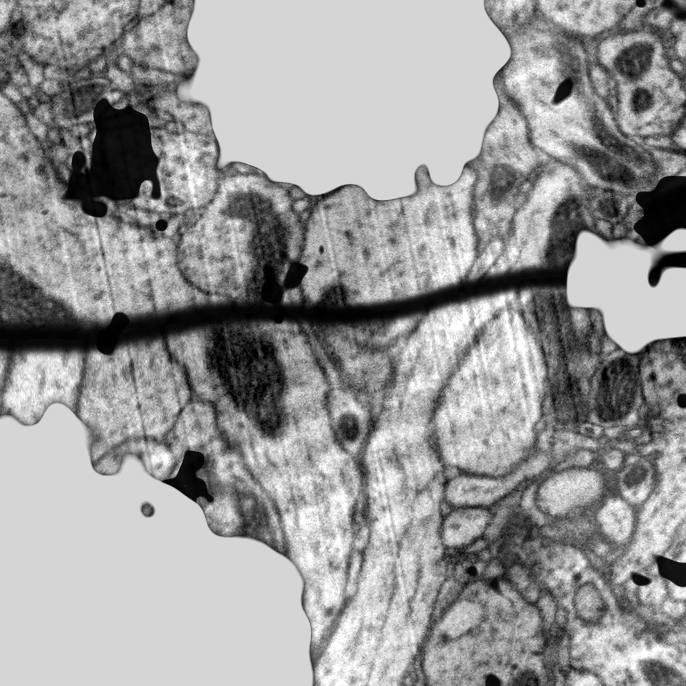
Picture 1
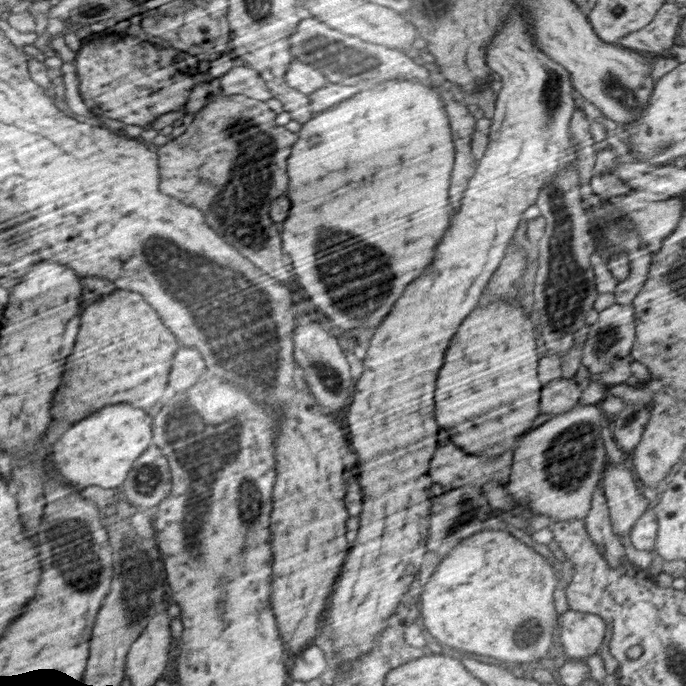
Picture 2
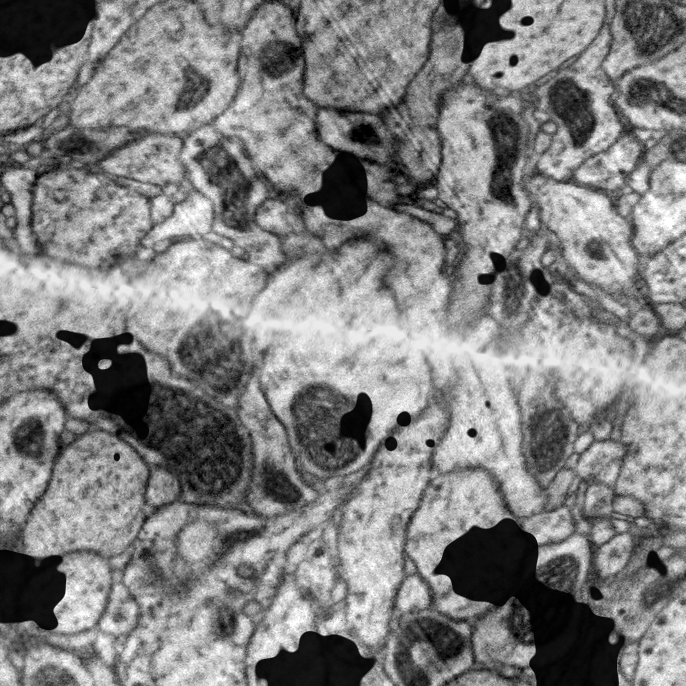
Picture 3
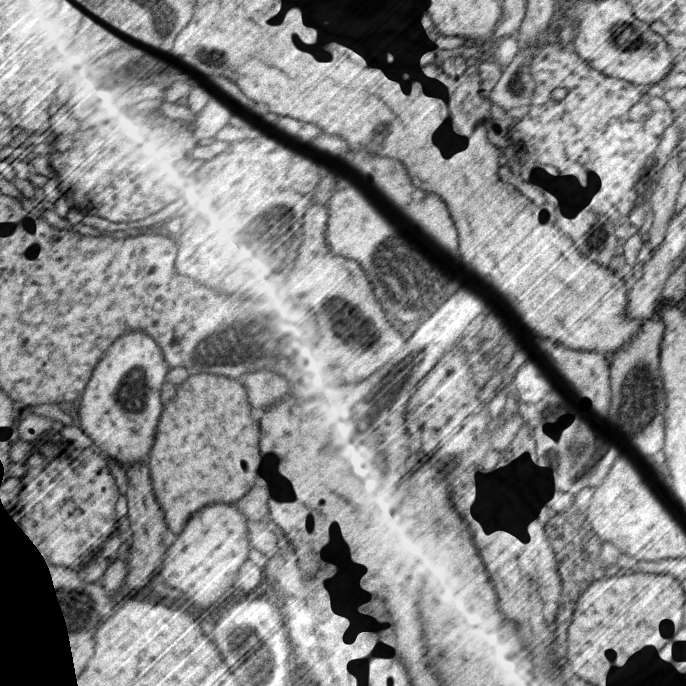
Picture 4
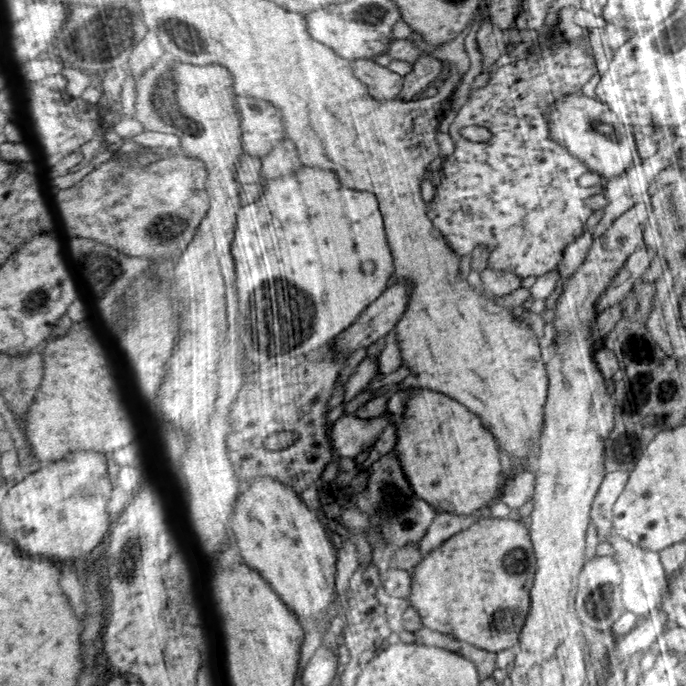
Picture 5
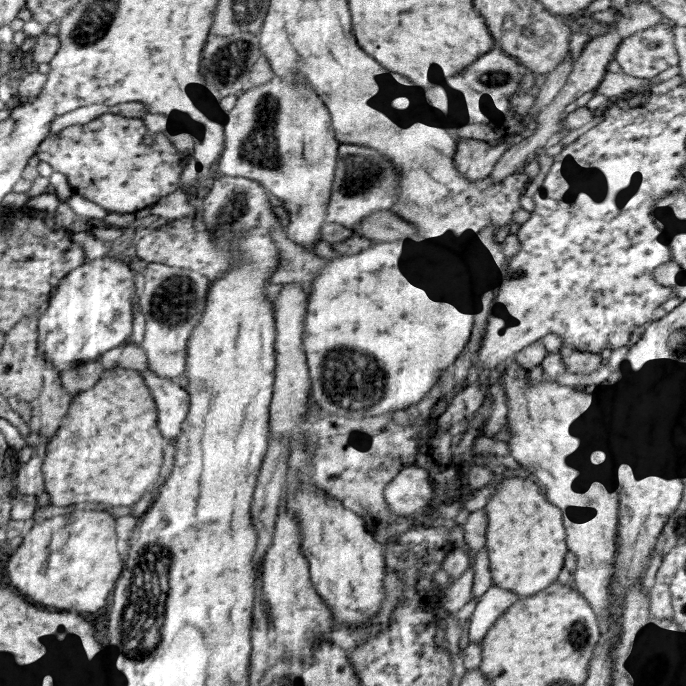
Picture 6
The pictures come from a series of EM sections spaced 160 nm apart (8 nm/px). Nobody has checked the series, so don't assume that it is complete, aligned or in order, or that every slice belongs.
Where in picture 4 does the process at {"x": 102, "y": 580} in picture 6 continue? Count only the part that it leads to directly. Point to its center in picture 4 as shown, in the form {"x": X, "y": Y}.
{"x": 209, "y": 551}

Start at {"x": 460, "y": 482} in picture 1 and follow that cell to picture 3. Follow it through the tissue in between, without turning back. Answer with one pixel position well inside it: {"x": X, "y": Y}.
{"x": 544, "y": 528}

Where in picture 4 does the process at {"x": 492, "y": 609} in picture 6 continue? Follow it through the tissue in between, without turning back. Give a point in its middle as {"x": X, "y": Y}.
{"x": 634, "y": 429}

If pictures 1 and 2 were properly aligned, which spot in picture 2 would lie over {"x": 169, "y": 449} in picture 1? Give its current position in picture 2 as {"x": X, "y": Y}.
{"x": 159, "y": 411}

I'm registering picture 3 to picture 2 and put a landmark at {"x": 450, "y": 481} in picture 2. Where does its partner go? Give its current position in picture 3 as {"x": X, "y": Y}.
{"x": 427, "y": 621}

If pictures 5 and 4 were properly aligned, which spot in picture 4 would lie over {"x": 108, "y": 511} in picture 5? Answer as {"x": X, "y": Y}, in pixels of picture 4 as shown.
{"x": 244, "y": 567}

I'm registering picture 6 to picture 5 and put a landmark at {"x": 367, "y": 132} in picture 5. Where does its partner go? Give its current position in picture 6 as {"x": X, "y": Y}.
{"x": 456, "y": 194}

